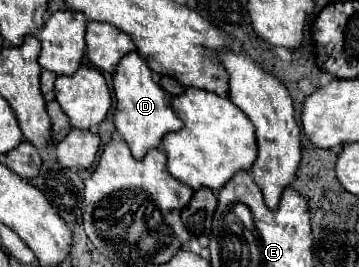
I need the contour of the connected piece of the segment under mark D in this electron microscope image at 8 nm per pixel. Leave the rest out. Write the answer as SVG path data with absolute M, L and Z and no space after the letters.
M136 51L124 55L122 61L118 63L112 77L112 89L116 97L114 125L120 131L122 139L128 143L136 159L144 157L146 151L160 147L164 133L178 131L182 127L182 121L174 115L170 107L170 99L166 97L164 89L152 79L152 71Z

